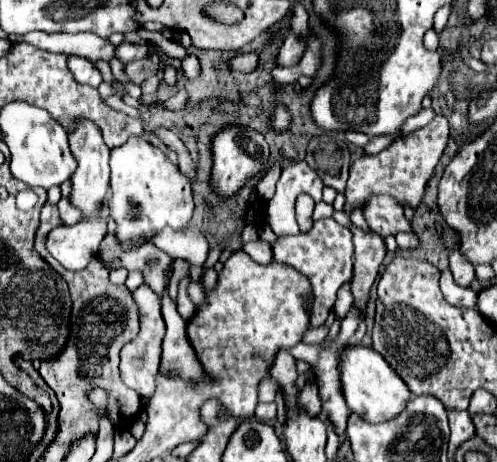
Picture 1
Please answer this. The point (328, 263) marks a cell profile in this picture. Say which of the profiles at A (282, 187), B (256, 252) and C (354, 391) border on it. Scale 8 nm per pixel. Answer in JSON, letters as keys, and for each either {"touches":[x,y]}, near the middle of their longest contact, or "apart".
{"A":{"touches":[289,235]},"B":{"touches":[272,253]},"C":"apart"}

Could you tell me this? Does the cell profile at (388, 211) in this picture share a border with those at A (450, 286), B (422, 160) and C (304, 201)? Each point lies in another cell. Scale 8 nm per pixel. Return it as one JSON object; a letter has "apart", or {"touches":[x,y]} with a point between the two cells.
{"A":"apart","B":{"touches":[383,194]},"C":"apart"}

